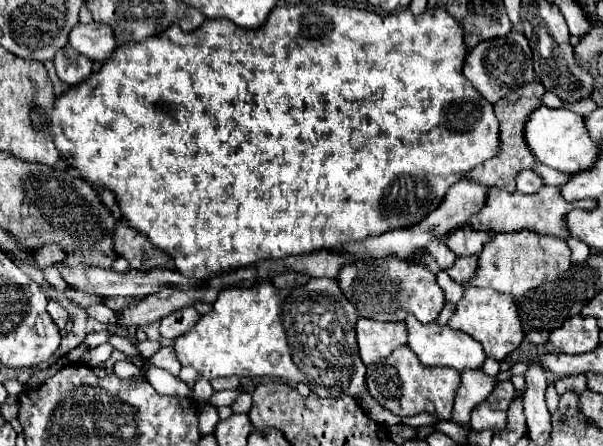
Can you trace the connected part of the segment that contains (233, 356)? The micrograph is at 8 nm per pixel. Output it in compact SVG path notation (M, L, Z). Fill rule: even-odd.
M311 279L305 287L295 289L277 289L271 281L261 281L257 287L249 289L225 289L219 293L217 301L213 303L213 311L207 315L201 315L201 319L191 327L189 333L179 335L175 339L175 355L181 365L191 365L199 373L200 380L195 383L193 394L198 400L208 400L214 390L211 379L215 377L279 377L285 379L291 385L297 383L309 383L313 393L319 397L339 397L339 395L351 395L361 397L363 411L371 413L371 419L379 425L401 425L401 417L387 411L385 407L379 407L375 399L367 393L365 387L365 365L359 359L357 353L357 341L355 341L355 323L357 315L353 311L353 305L347 301L343 291L339 289L335 279ZM271 351L277 351L281 355L279 365L271 365L267 355Z

